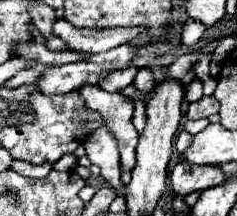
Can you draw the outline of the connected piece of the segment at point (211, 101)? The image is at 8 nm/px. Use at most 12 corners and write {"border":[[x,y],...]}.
{"border":[[202,97],[190,103],[188,119],[210,117],[218,113],[214,97]]}

